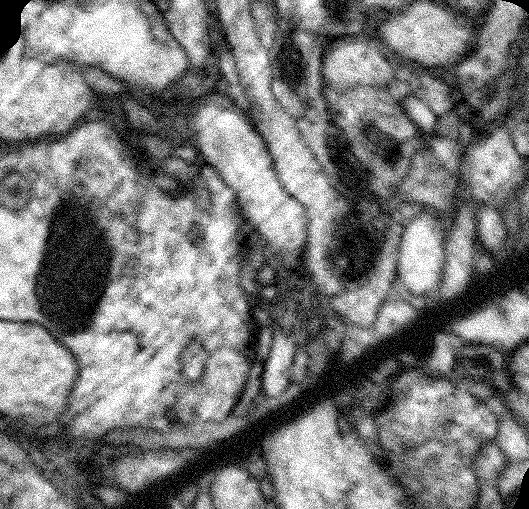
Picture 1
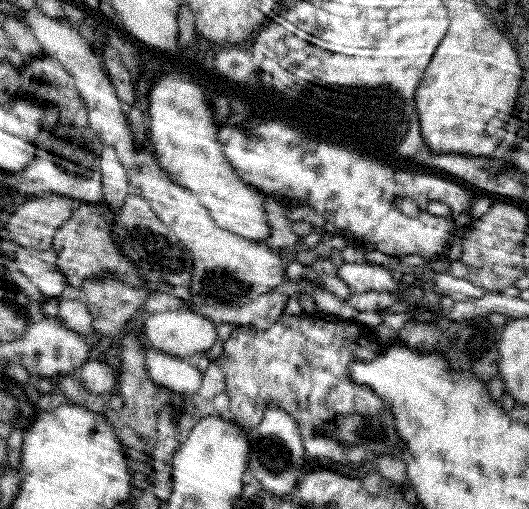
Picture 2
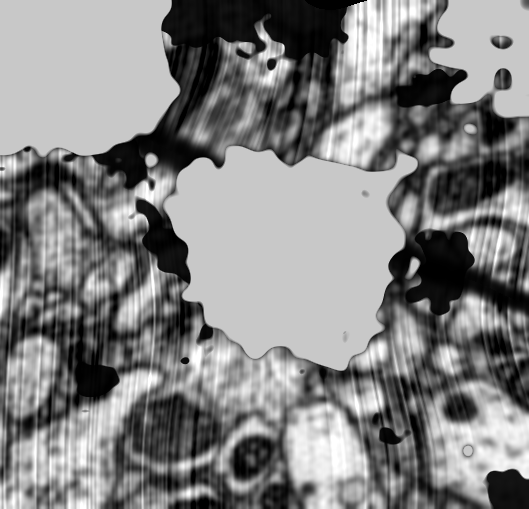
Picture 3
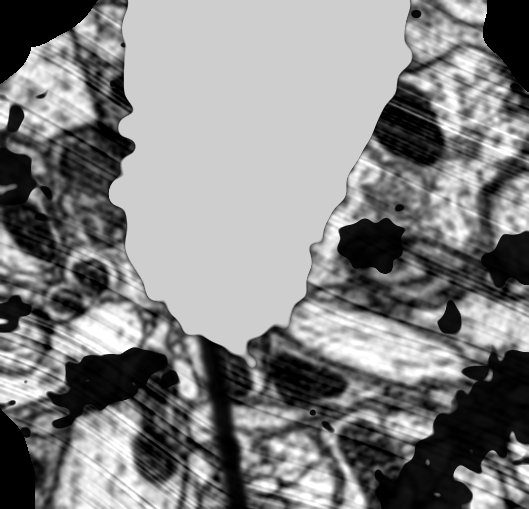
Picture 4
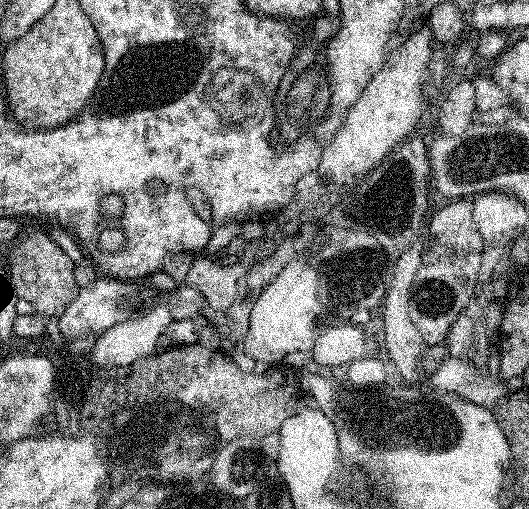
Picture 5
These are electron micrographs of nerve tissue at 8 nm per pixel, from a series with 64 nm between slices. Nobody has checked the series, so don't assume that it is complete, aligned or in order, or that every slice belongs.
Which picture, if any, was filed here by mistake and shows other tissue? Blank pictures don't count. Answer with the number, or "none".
none

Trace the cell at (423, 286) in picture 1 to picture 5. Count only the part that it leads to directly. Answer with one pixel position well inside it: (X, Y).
(338, 345)

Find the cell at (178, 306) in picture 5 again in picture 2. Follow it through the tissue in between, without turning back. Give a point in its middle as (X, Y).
(350, 255)

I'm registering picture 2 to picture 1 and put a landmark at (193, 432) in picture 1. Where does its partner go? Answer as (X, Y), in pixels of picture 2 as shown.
(450, 232)

